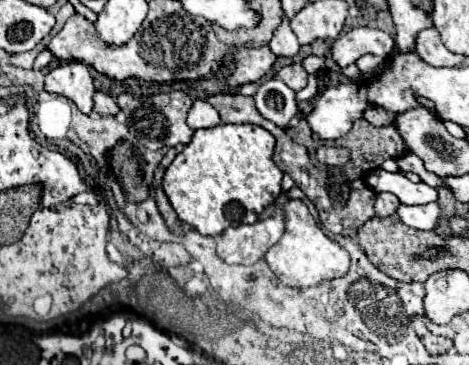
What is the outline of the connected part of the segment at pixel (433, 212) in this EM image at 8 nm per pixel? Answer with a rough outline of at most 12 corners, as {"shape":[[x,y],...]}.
{"shape":[[399,205],[395,215],[413,229],[433,229],[439,205]]}

